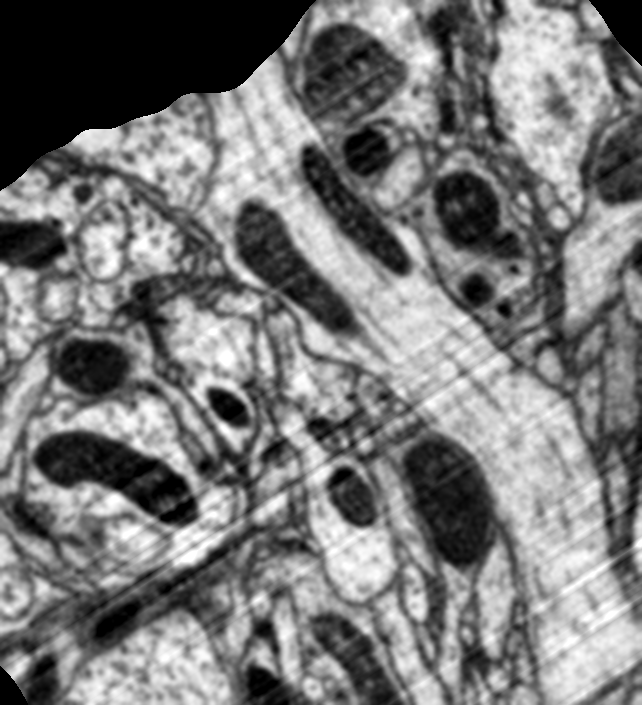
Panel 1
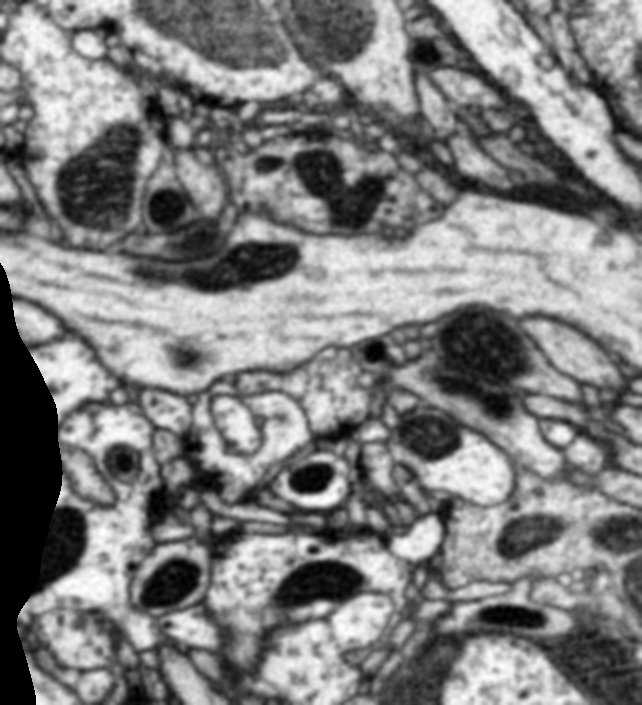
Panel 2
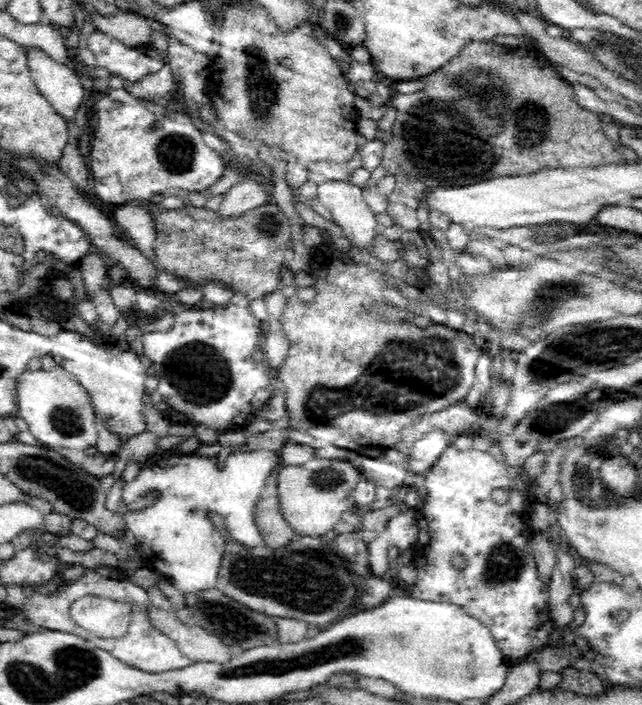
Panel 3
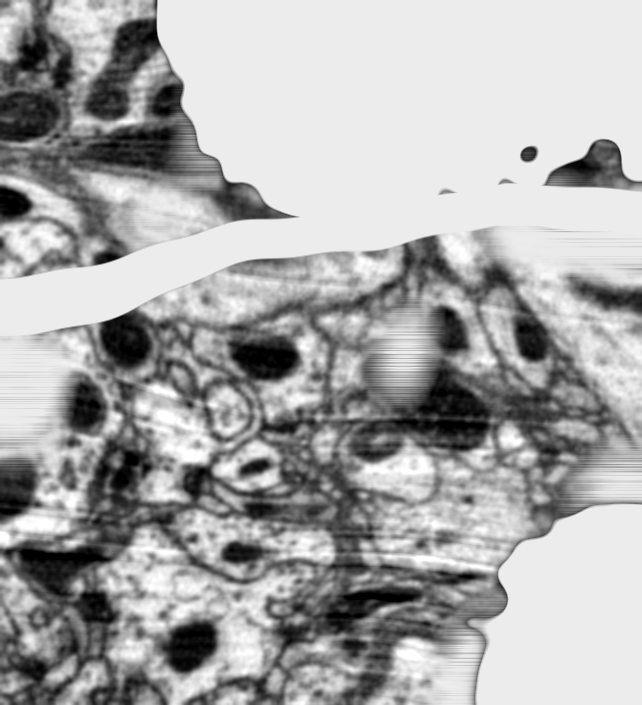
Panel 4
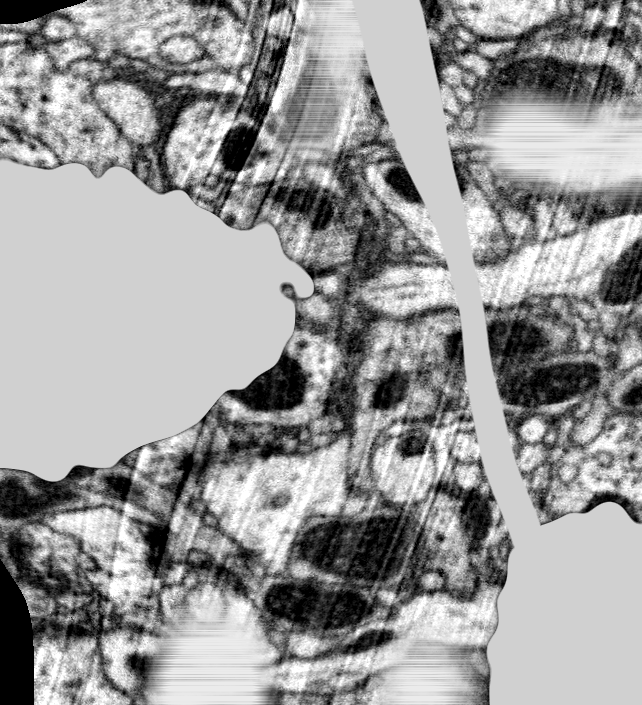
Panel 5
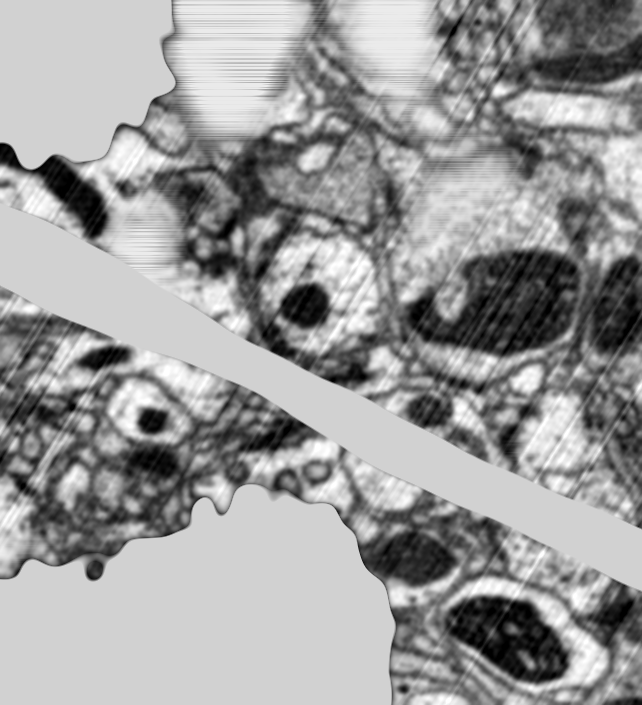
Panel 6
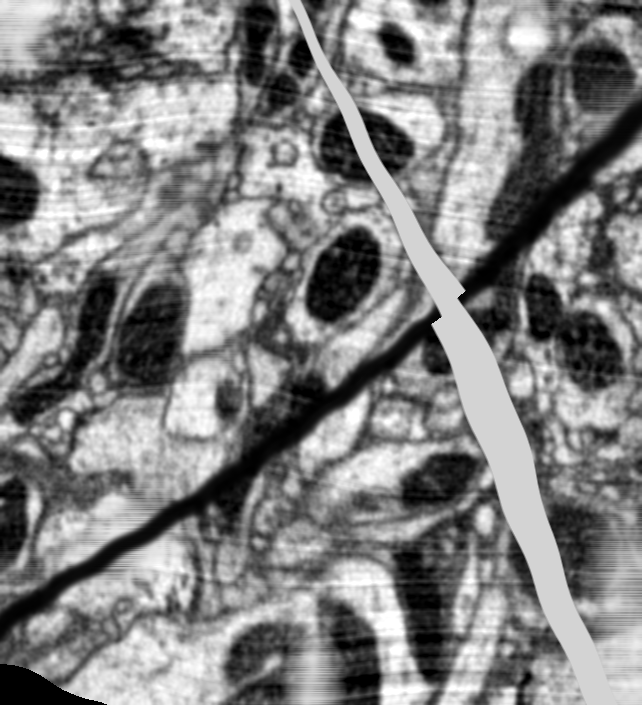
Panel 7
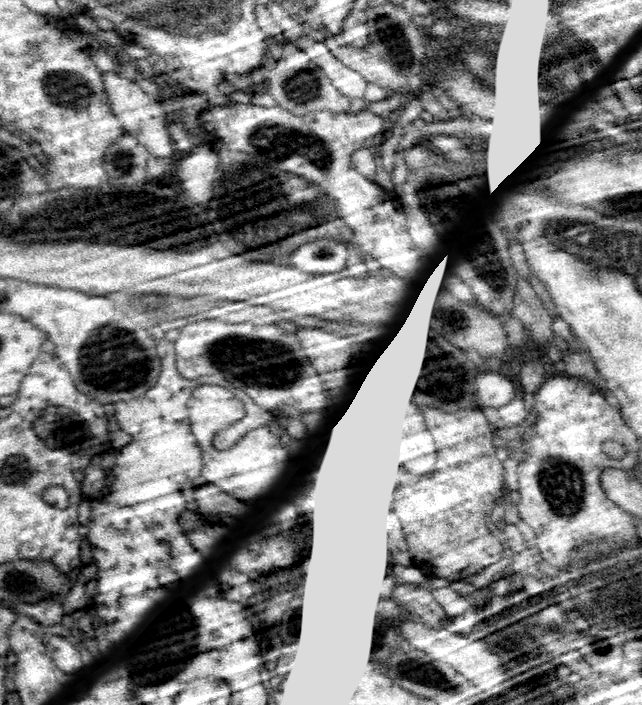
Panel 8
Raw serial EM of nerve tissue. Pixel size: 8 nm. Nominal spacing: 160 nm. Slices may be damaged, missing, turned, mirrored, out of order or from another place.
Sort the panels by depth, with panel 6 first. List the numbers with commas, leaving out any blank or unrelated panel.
6, 3, 5, 7, 8, 4, 2, 1

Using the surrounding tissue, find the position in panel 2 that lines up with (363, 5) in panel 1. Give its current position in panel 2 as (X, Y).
(46, 136)

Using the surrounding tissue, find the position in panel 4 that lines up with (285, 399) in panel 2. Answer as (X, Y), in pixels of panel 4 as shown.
(238, 384)

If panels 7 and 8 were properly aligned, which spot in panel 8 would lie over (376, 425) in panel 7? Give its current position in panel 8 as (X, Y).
(405, 254)

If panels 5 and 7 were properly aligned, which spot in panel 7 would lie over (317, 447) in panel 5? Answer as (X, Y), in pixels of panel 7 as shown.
(261, 303)

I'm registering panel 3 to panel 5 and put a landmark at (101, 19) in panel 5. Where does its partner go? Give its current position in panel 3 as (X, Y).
(57, 12)

